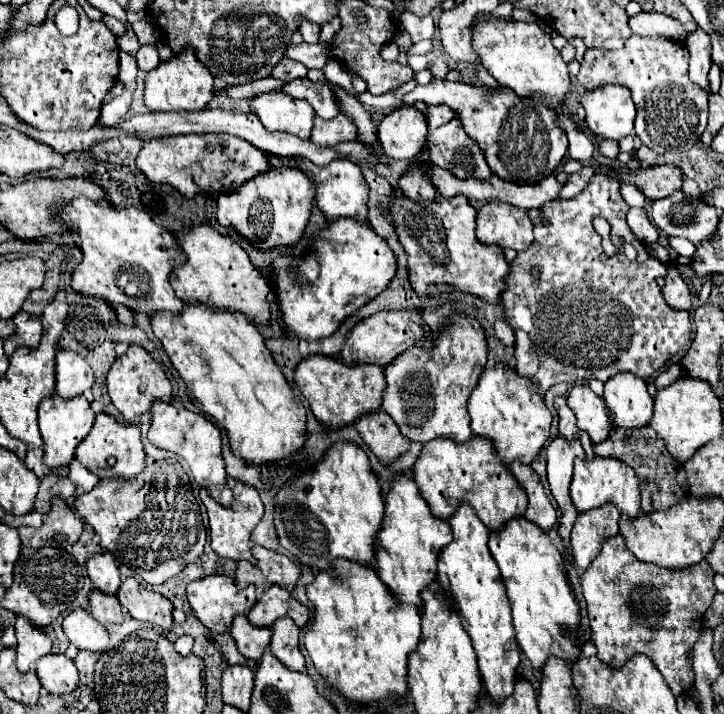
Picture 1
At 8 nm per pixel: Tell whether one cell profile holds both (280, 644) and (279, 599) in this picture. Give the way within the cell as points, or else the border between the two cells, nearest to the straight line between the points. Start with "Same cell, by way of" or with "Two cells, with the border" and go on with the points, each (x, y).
Two cells, with the border (271, 629), (272, 624), (278, 618), (289, 616), (294, 620), (296, 626), (303, 631)

